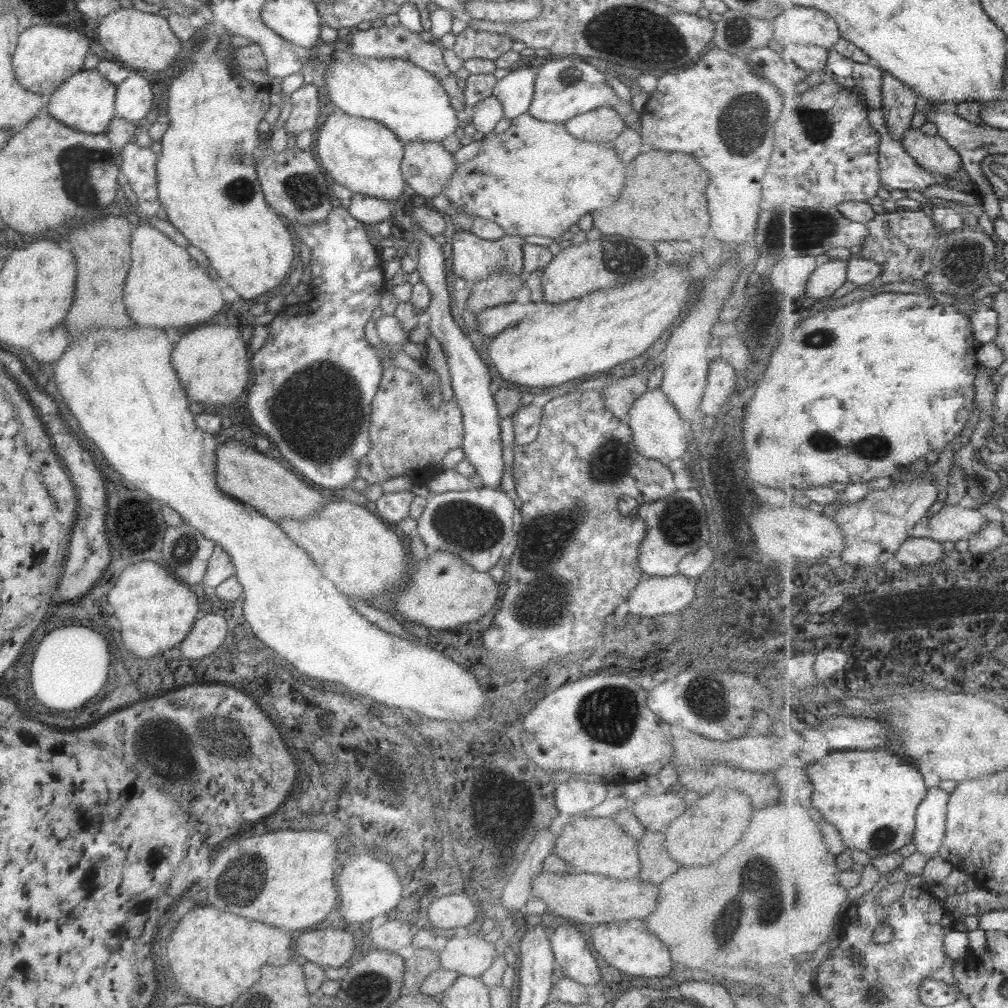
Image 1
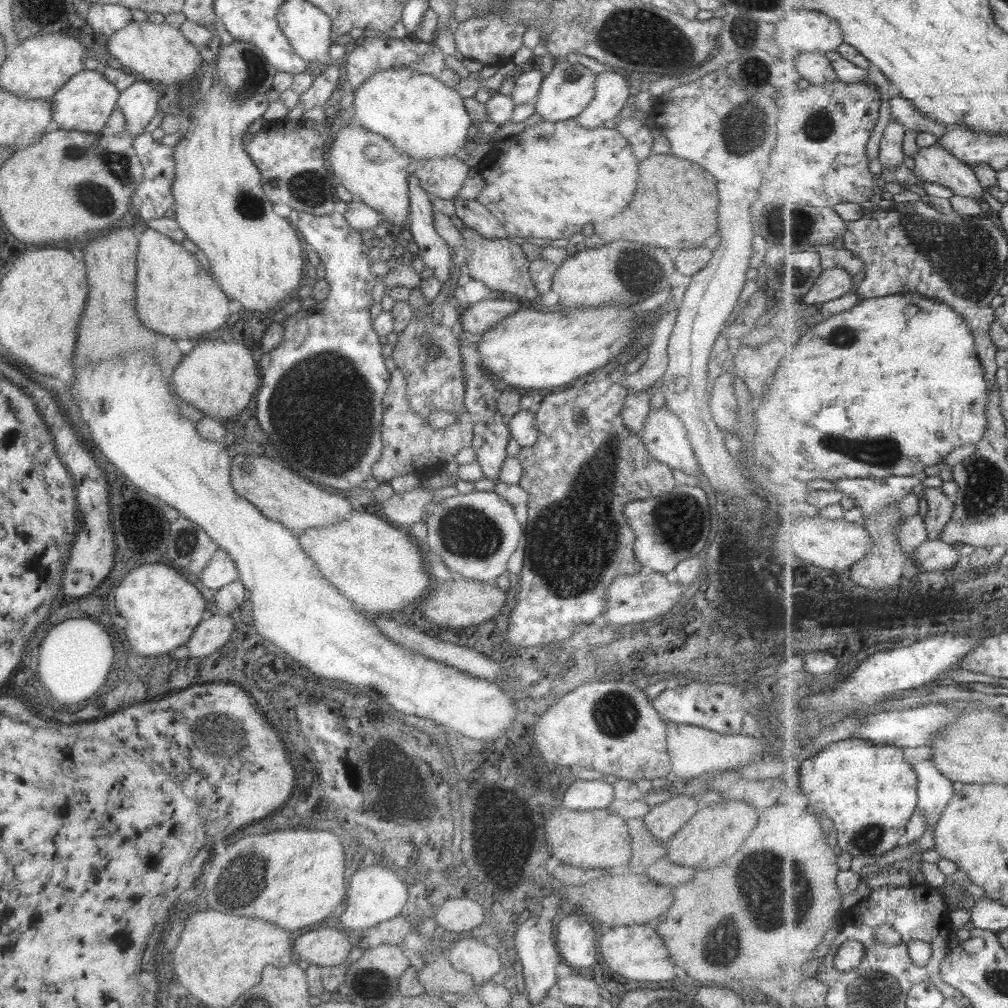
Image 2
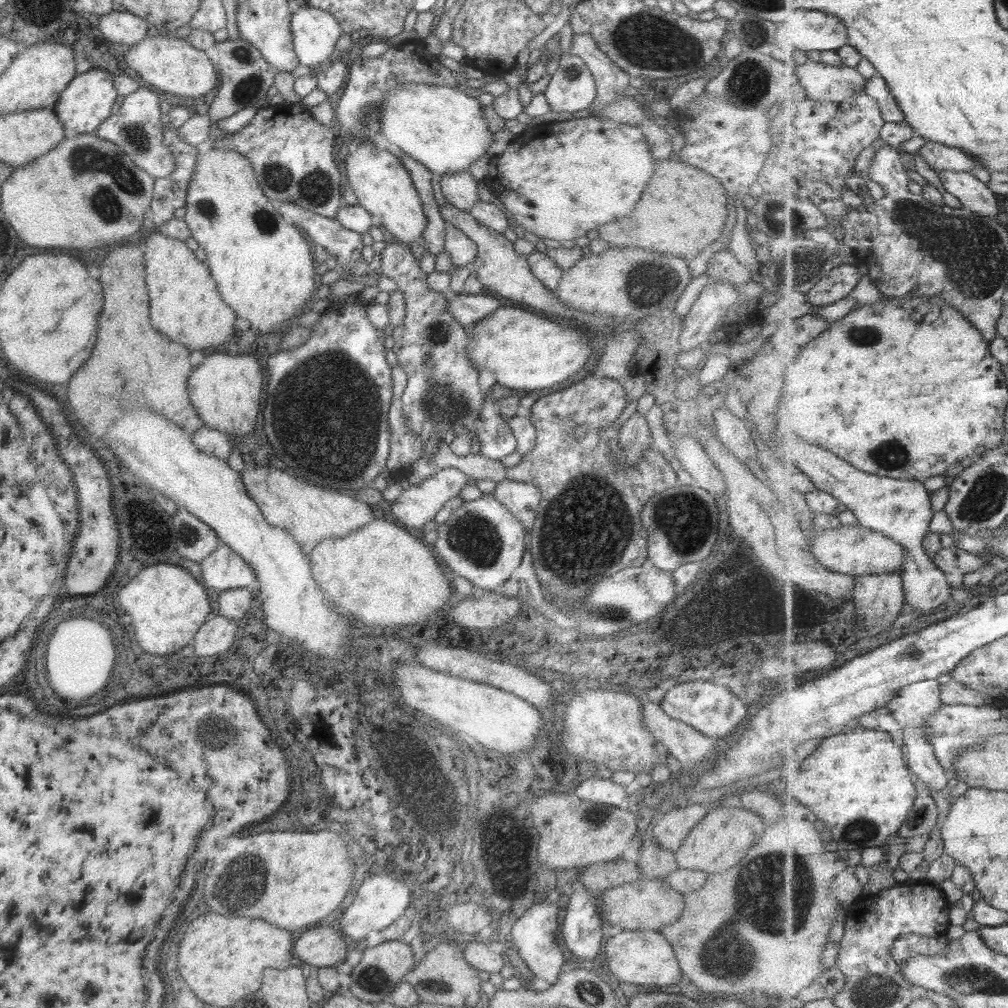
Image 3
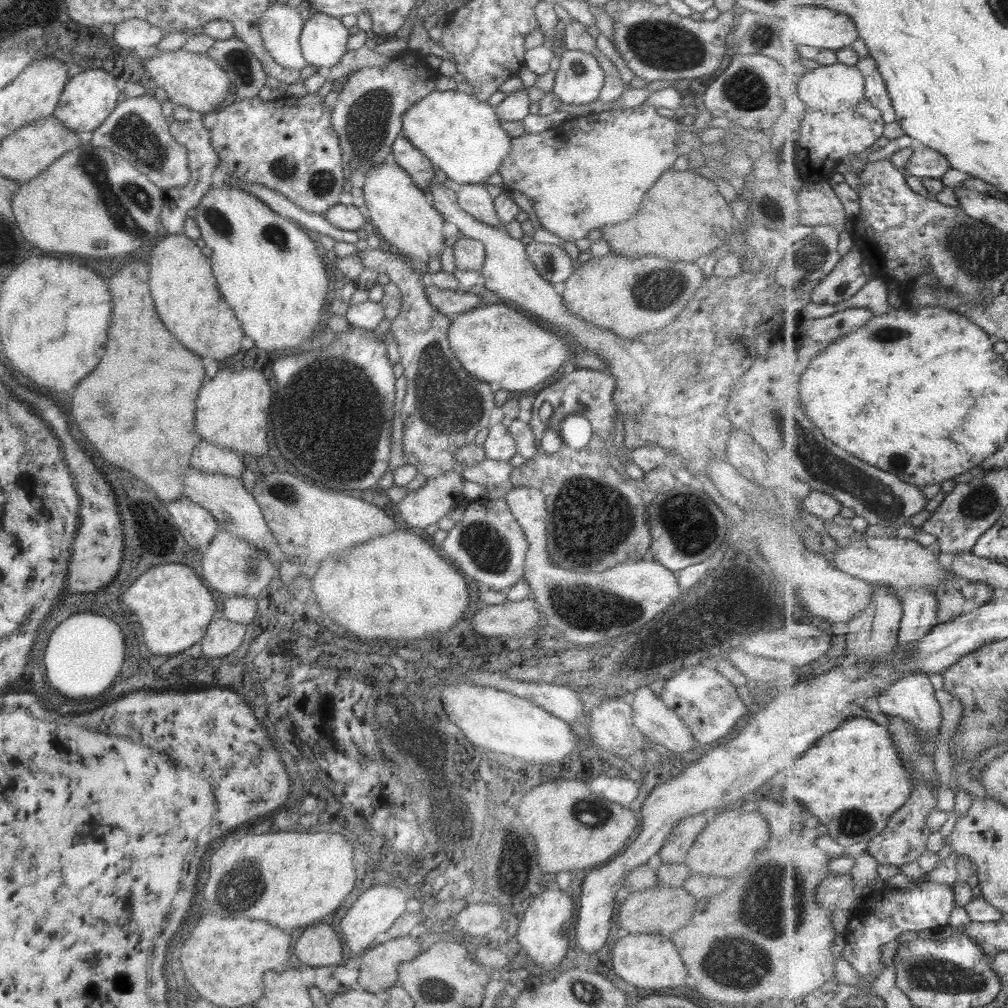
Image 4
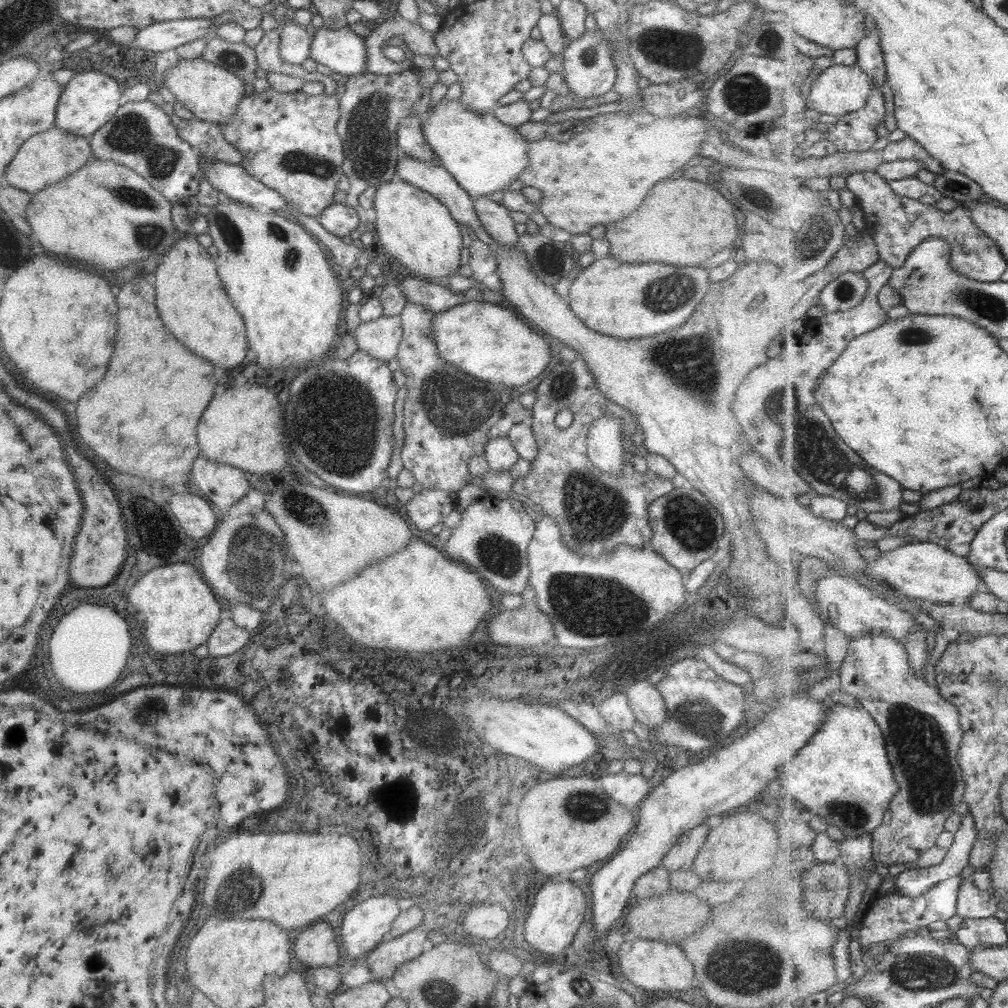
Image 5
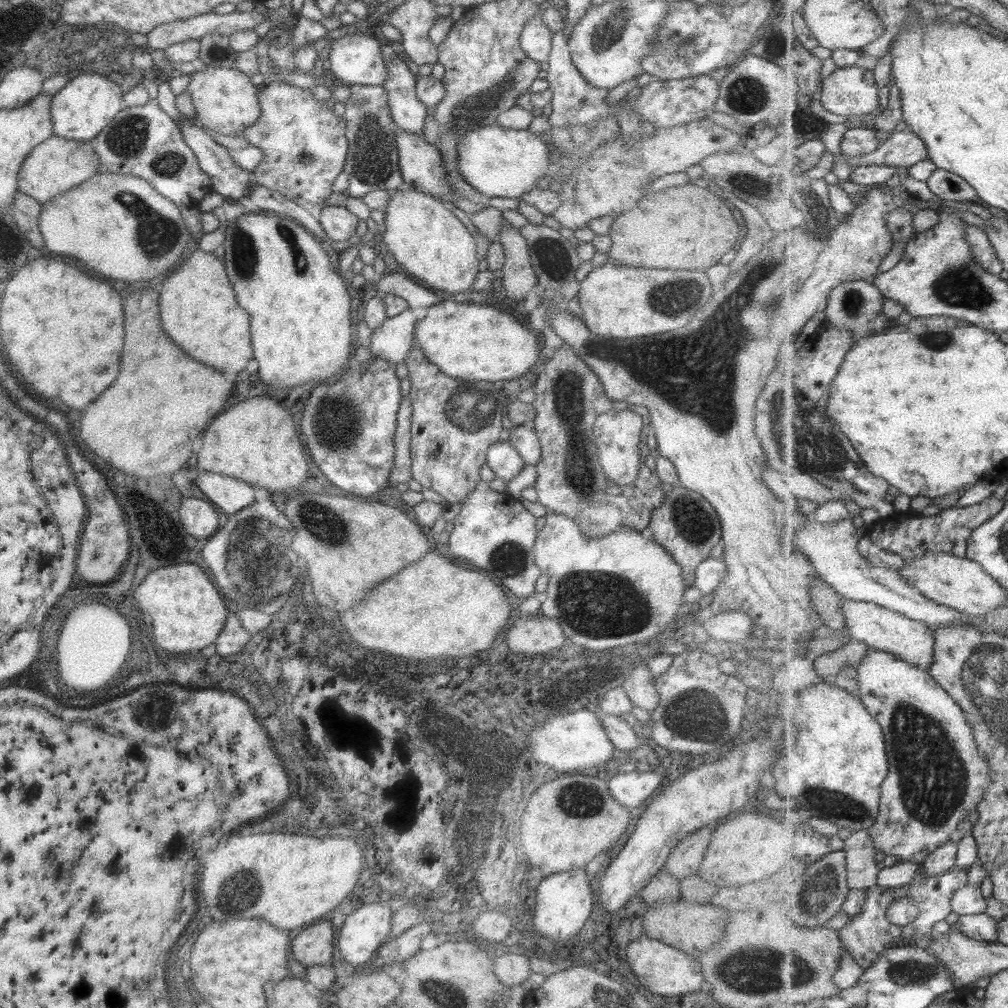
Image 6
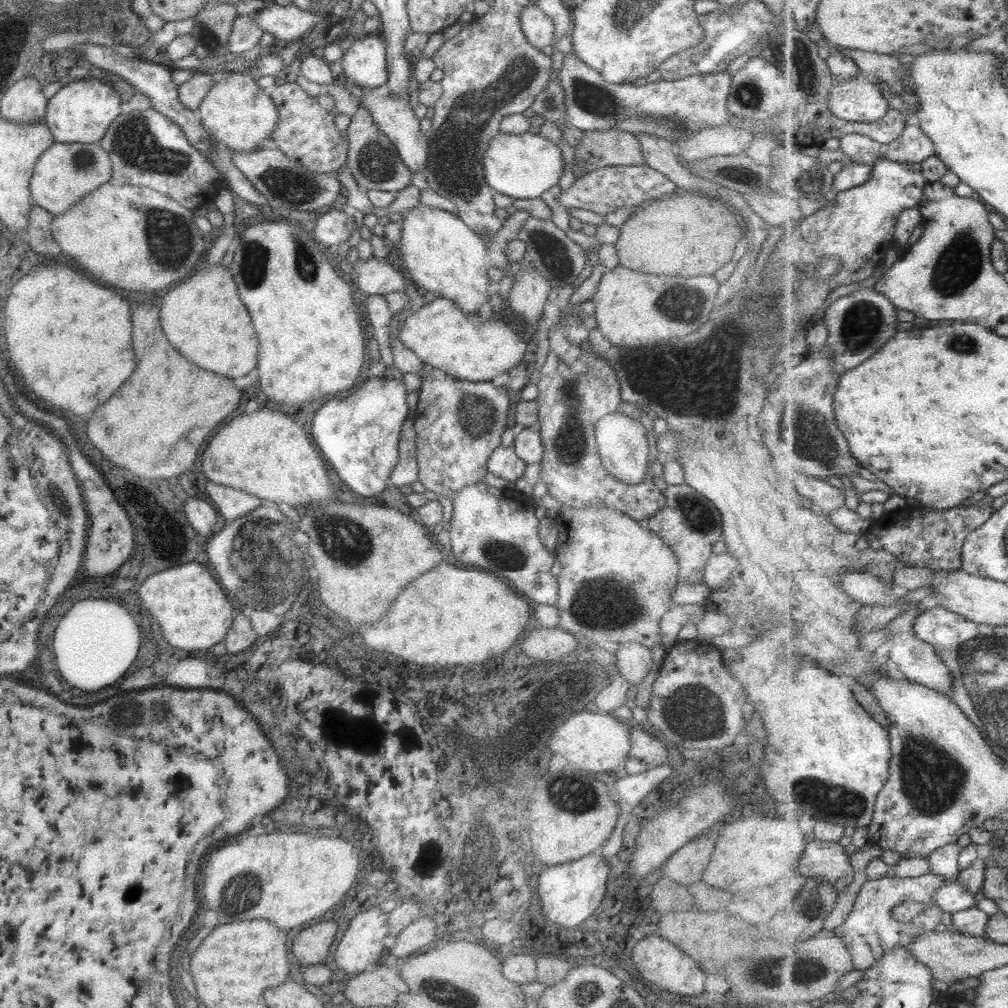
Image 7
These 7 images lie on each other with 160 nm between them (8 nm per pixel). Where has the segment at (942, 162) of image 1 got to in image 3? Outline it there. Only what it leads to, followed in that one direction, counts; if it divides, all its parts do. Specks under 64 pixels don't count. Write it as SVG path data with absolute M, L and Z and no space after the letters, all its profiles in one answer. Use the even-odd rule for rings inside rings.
M944 170L936 173L945 190L954 194L965 209L970 209L982 217L997 216L1001 212L1001 202L997 200L992 187L981 182L971 172L955 172Z

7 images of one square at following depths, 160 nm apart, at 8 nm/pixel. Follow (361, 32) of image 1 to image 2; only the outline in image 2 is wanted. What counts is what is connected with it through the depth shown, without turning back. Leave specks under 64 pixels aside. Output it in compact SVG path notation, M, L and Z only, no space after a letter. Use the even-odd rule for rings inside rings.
M407 35L401 40L393 38L380 40L379 38L363 37L361 46L357 46L343 61L342 71L346 74L346 97L351 96L351 92L354 92L362 82L365 82L365 79L369 78L370 74L375 74L379 70L387 70L388 68L399 66L416 71L419 74L427 74L448 87L455 86L460 80L459 75L455 71L445 67L443 63L444 55L435 47L435 44L433 46L429 43L424 44L412 35Z

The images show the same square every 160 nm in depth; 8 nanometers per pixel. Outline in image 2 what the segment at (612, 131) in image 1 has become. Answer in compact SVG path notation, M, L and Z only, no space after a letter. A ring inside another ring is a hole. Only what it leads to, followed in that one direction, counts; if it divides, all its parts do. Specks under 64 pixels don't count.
M605 68L595 75L594 93L589 104L573 118L583 128L612 125L614 116L624 112L629 87L617 70Z

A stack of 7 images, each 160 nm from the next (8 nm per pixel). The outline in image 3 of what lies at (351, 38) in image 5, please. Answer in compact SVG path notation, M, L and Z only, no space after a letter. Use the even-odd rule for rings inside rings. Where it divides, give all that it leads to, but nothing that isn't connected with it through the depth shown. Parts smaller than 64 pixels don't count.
M304 5L290 15L290 33L299 66L321 68L329 62L342 30L331 14Z

